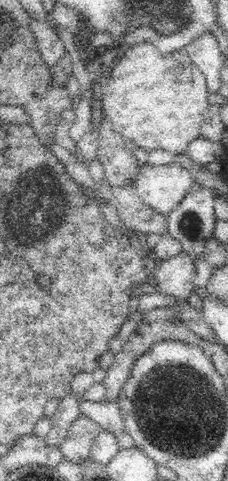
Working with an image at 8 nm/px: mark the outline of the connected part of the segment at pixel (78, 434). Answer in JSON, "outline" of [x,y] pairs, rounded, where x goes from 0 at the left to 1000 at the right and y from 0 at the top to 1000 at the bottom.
{"outline":[[[346,863],[316,875],[285,913],[259,925],[281,954],[311,965],[360,965],[395,950],[408,919],[443,896],[443,886],[395,867]]]}

